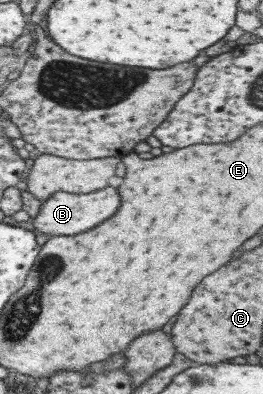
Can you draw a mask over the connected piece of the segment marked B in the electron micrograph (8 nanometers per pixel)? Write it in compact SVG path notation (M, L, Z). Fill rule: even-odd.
M111 186L90 193L52 193L48 199L41 203L40 210L37 215L32 218L33 231L36 234L44 233L51 236L71 236L74 233L82 233L96 227L98 223L102 223L104 219L112 217L116 213L116 209L120 207L121 198L118 197L118 190Z

